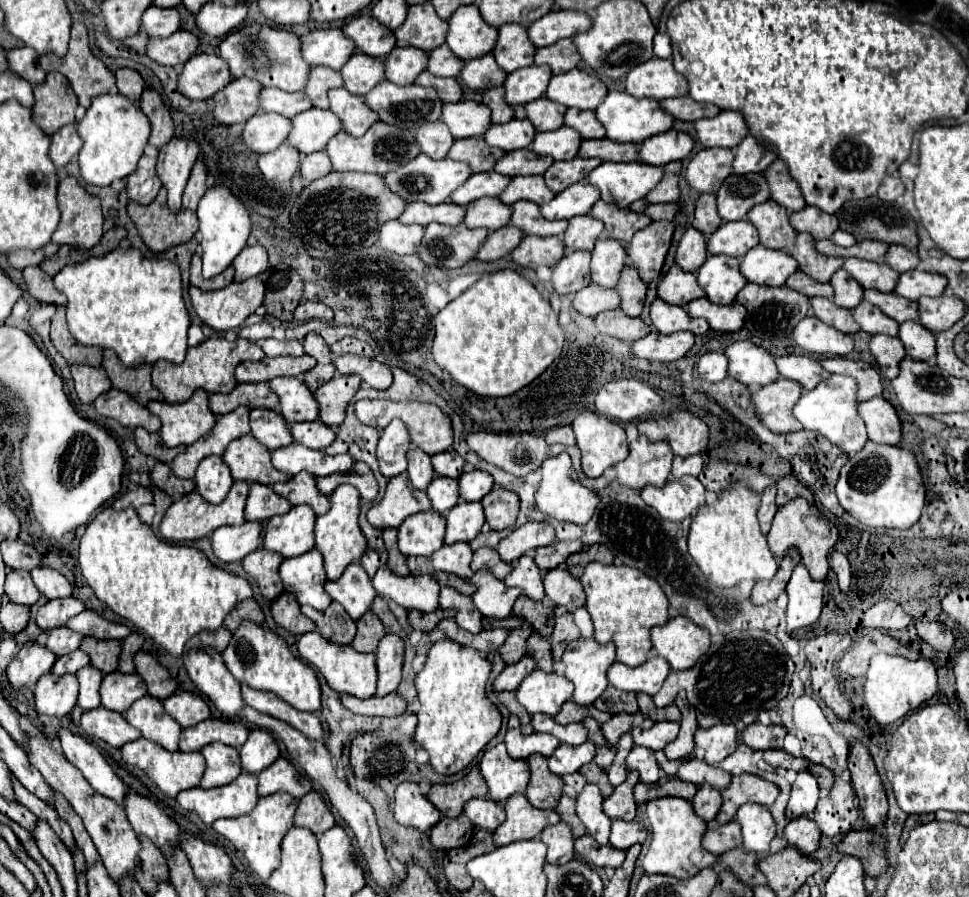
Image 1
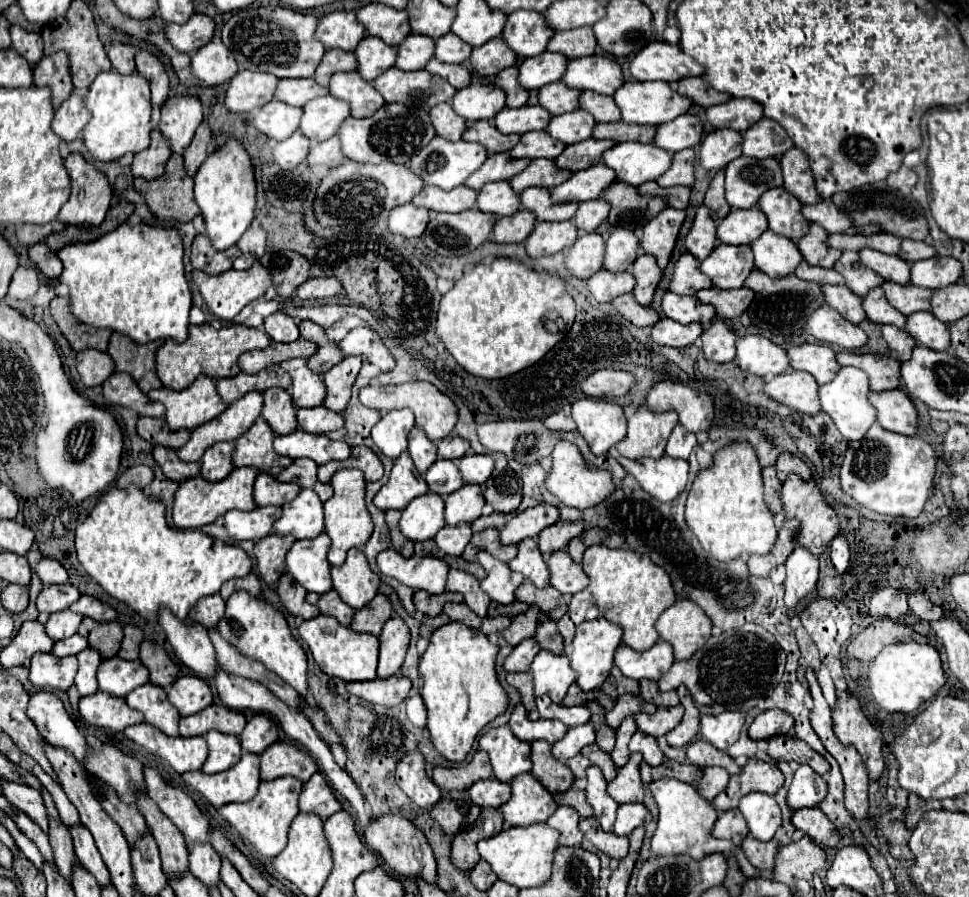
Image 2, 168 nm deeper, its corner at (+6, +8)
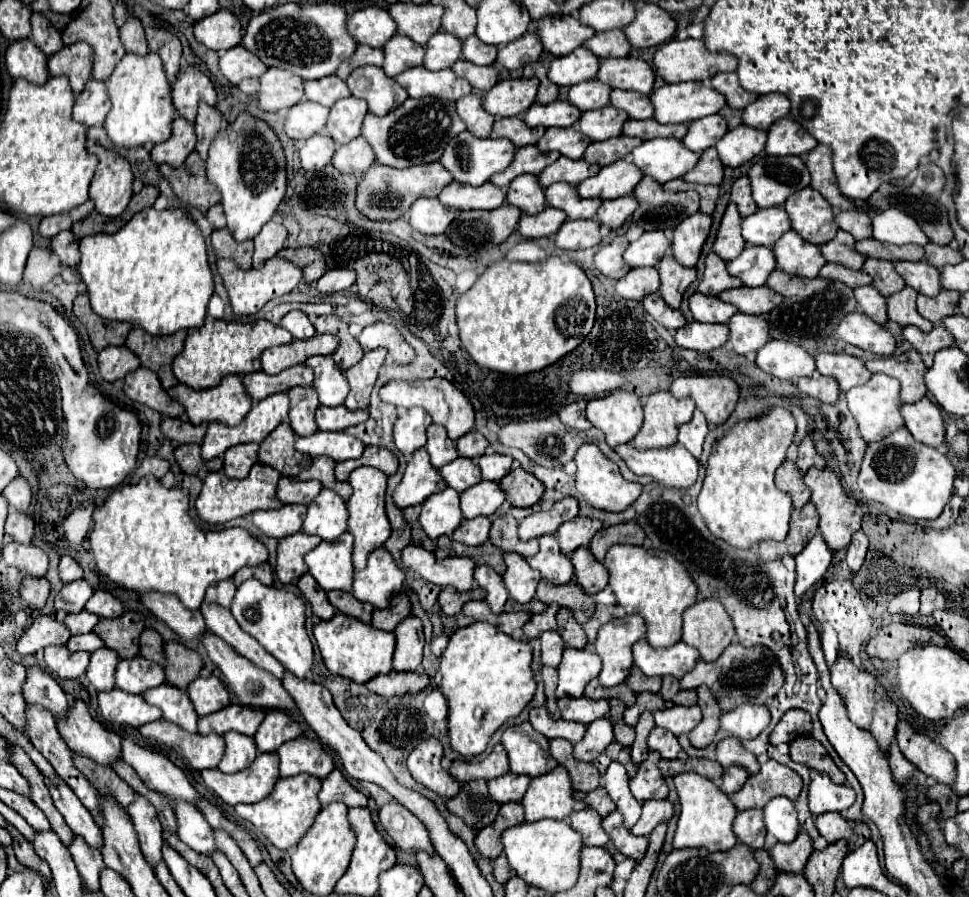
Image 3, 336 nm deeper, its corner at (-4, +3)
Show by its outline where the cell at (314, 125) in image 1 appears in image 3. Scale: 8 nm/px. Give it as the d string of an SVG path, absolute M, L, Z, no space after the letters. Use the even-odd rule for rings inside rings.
M354 96L342 98L330 108L324 130L336 144L346 144L352 138L360 136L360 126L366 112L368 112L368 106L364 100Z

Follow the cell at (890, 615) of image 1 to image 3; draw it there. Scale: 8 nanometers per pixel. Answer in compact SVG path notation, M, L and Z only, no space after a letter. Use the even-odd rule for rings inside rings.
M910 588L906 592L900 592L894 596L894 600L888 604L888 612L890 614L908 614L914 616L920 610L920 590L918 588Z

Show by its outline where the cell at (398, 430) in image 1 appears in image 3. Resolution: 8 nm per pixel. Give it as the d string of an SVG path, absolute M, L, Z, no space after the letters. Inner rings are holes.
M410 408L404 416L400 416L394 424L394 444L404 454L410 456L426 442L426 428L432 424L428 412L422 408Z

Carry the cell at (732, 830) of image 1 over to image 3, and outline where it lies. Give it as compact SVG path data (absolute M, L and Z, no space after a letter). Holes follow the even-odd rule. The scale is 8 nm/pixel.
M748 810L740 812L734 820L734 834L740 844L746 844L750 850L760 850L764 848L764 820L762 820L762 810Z

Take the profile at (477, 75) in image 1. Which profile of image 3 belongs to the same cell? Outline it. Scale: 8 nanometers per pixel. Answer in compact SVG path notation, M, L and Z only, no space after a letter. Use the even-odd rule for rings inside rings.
M530 28L520 40L514 40L514 42L500 46L496 62L512 72L512 70L524 68L526 64L536 62L540 54L542 54L540 40L536 38L536 34L532 34L532 28Z

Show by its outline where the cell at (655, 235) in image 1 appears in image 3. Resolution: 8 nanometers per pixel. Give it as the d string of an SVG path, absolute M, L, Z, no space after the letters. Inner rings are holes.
M692 214L684 218L672 236L672 254L682 264L692 268L698 262L700 248L708 236L708 216L706 214Z

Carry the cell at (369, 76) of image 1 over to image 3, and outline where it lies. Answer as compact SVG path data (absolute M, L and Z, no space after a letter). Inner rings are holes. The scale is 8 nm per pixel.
M394 34L382 50L384 50L382 70L384 74L388 74L388 78L394 78L396 74L408 68L420 66L424 58L424 48L416 46L410 38L404 38L400 34Z

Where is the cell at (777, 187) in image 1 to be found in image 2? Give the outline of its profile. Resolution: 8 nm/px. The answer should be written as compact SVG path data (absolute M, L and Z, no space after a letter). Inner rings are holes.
M794 147L782 155L780 163L784 171L786 191L794 193L804 205L822 201L822 197L818 197L818 191L814 189L814 175L810 173L810 163L808 163L806 153Z

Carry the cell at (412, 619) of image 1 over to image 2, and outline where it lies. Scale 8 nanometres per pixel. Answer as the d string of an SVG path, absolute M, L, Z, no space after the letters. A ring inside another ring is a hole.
M416 591L416 595L414 595L414 605L416 605L416 609L422 611L422 613L426 613L426 615L430 615L430 617L440 615L442 609L444 609L444 605L450 603L450 601L460 603L460 601L462 601L462 595L450 593L450 591L444 591L444 593L440 593L440 595L432 595L432 593L428 593L428 591Z

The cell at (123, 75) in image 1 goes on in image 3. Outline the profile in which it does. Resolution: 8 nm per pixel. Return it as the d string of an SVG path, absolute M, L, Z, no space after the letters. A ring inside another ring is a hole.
M128 18L126 24L120 28L120 42L124 44L126 52L130 54L148 54L146 38L144 38L144 28L136 18Z

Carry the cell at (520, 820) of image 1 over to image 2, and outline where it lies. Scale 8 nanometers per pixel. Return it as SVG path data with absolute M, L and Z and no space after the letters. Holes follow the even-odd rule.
M532 773L514 777L512 797L502 805L504 821L512 827L546 821L556 809L554 797Z

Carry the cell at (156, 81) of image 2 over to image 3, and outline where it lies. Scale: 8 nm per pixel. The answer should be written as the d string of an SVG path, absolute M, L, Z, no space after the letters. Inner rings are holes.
M146 28L146 38L148 38L150 52L162 58L162 66L164 66L168 82L174 84L180 72L180 54L182 54L180 40L162 28Z

